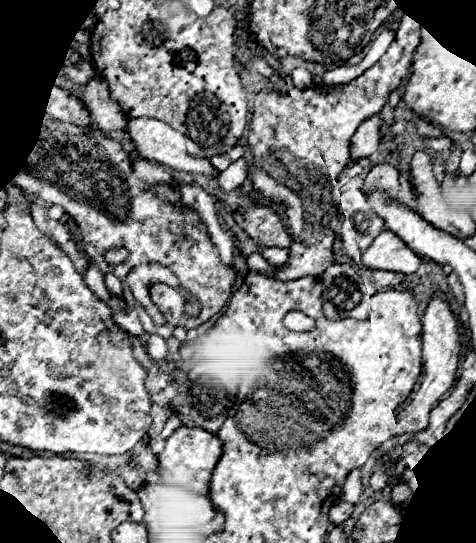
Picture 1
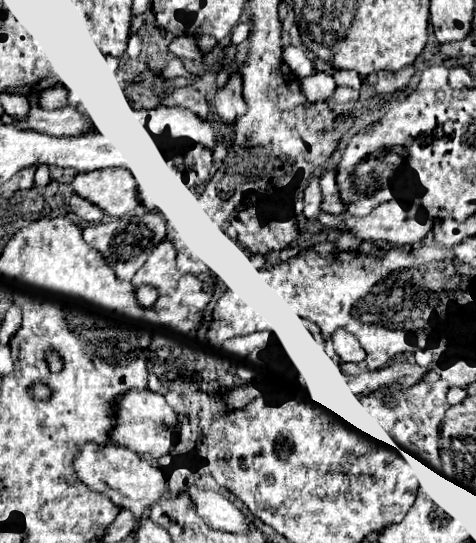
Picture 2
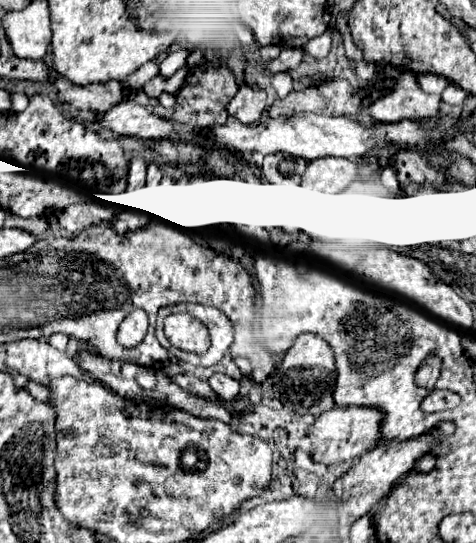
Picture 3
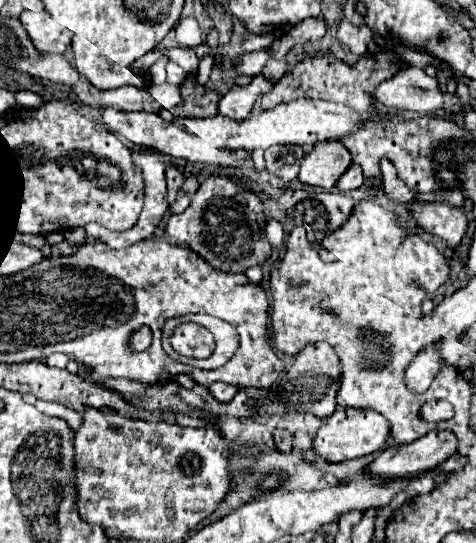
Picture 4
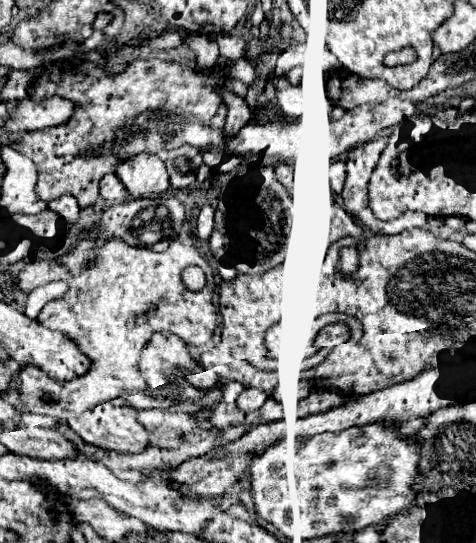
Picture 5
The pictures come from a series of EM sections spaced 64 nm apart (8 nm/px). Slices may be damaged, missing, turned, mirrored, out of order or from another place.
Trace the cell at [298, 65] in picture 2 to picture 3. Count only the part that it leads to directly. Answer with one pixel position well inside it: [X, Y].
[177, 61]

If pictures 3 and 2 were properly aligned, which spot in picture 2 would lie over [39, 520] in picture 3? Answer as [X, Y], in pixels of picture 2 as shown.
[427, 510]

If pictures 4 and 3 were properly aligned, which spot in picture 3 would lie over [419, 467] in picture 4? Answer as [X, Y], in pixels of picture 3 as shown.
[419, 454]

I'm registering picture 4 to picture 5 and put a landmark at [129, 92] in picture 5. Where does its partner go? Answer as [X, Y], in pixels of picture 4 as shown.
[337, 84]

